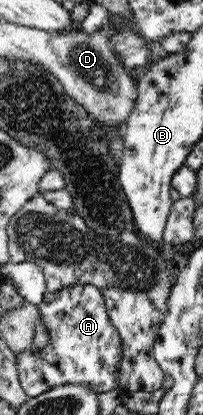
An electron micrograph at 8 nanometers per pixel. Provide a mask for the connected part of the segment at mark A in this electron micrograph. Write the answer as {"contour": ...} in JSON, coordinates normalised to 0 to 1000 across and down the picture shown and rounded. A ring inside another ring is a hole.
{"contour":[[[369,687],[310,701],[236,704],[187,737],[202,778],[251,800],[251,827],[192,851],[148,851],[148,843],[84,851],[94,918],[128,952],[182,957],[320,923],[429,923],[488,949],[586,935],[601,827],[581,798],[547,783],[488,696],[453,687]]]}

